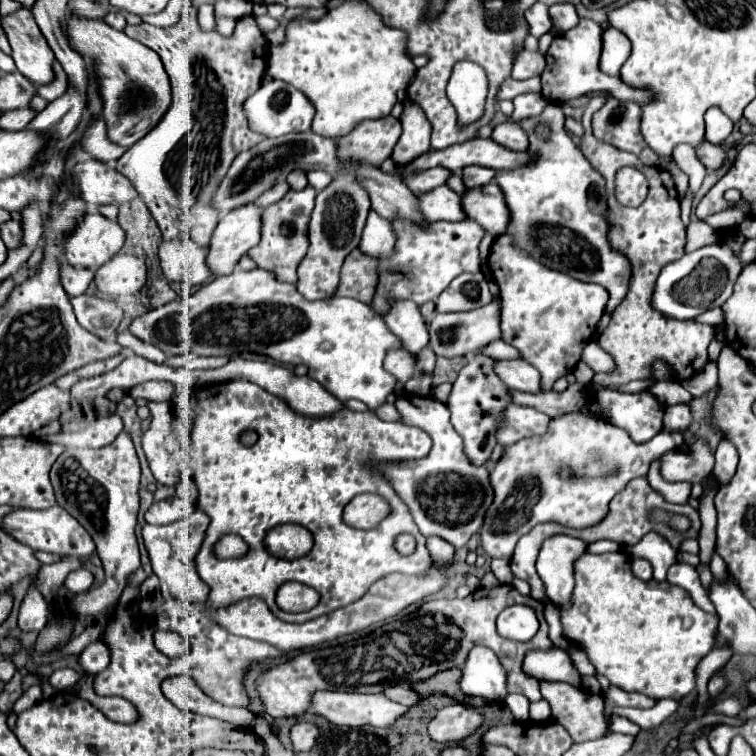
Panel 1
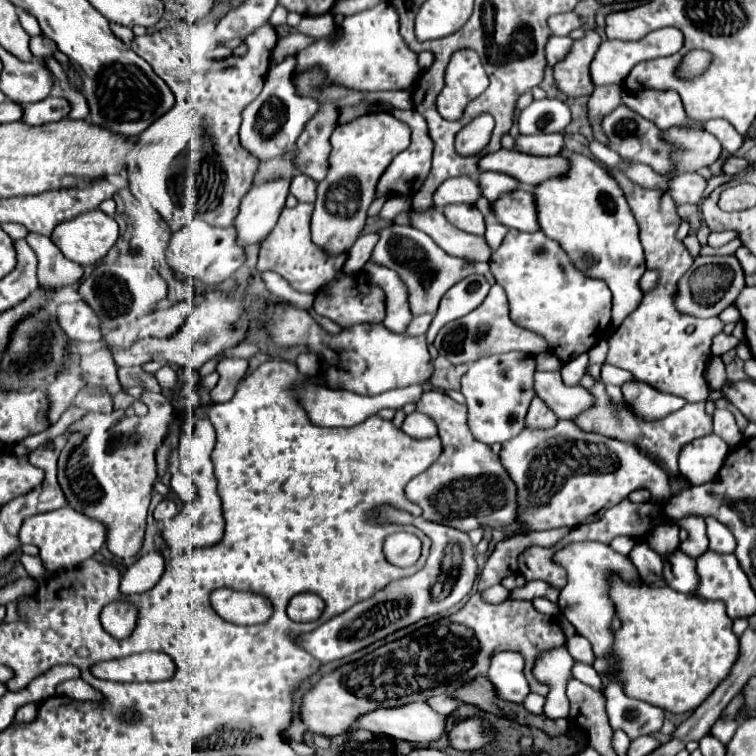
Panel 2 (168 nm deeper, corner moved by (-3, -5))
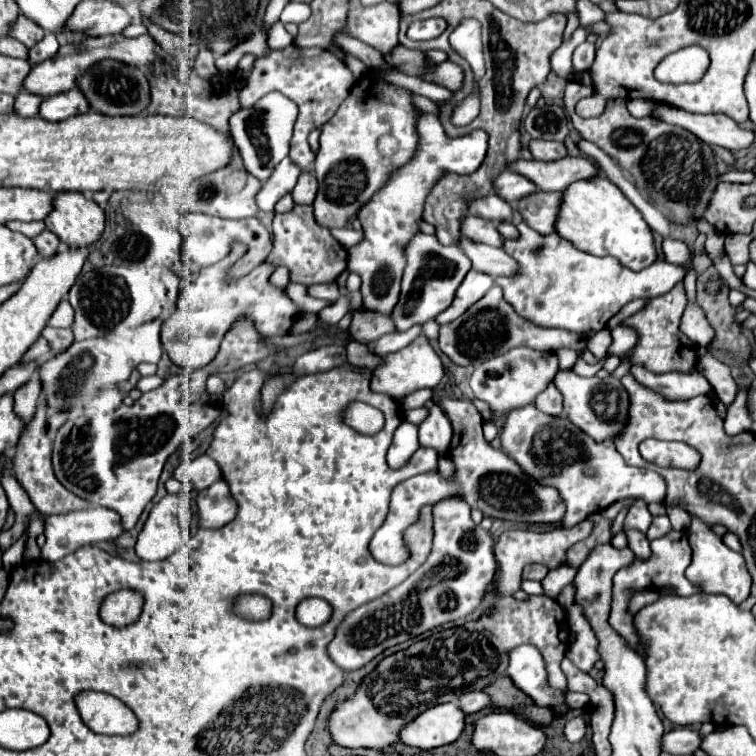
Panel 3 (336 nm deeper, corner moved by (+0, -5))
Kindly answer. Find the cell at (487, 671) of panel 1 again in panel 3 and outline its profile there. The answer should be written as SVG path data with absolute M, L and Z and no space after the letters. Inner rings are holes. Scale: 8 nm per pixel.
M520 645L510 651L506 675L512 679L512 683L516 683L516 687L520 687L520 691L526 691L526 695L538 707L556 707L564 703L564 693L548 687L542 655L532 645Z

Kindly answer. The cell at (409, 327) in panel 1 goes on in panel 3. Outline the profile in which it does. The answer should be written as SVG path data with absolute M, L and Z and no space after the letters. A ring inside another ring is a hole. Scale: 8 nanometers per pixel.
M418 113L416 117L416 131L418 131L418 147L408 163L400 169L394 169L388 181L372 199L360 209L358 217L364 227L364 239L356 247L348 251L348 271L354 271L362 279L360 293L364 297L364 307L380 311L384 315L392 315L398 297L400 297L400 279L404 269L404 255L402 247L408 239L418 233L418 221L422 219L424 199L430 193L432 185L444 171L468 175L480 167L488 149L488 133L486 131L472 131L464 137L450 139L444 135L444 129L436 115Z

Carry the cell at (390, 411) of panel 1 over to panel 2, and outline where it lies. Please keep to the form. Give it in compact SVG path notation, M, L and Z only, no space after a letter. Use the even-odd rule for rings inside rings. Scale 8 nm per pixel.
M415 411L415 413L405 417L403 431L413 439L427 439L427 437L437 435L437 425L429 415L423 415L423 413Z

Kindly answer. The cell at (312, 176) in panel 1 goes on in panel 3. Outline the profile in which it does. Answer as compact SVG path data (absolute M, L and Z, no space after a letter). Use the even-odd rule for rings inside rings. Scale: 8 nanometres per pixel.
M290 45L282 51L270 51L270 55L264 59L256 59L248 83L240 91L240 103L242 107L252 107L262 95L270 91L280 91L282 95L292 99L298 105L300 113L294 125L294 135L290 139L290 159L302 171L310 171L316 161L316 153L308 145L308 133L314 127L328 123L332 113L336 113L340 103L350 95L352 87L354 87L354 77L350 69L332 53L320 47L300 49L296 45Z

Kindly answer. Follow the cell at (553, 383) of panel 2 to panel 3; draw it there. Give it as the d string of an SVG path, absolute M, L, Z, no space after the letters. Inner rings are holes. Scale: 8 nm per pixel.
M558 371L552 383L556 383L556 389L564 397L564 413L584 433L588 433L596 441L604 441L608 437L610 439L616 437L622 431L626 423L626 413L628 413L628 393L620 385L620 381L616 381L614 377L584 379L572 371Z

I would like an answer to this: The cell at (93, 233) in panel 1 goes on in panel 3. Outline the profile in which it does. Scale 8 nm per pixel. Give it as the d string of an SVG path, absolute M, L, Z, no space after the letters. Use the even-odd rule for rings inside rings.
M66 191L54 199L54 211L44 219L46 229L58 235L58 239L70 247L92 247L104 233L104 211L82 193Z

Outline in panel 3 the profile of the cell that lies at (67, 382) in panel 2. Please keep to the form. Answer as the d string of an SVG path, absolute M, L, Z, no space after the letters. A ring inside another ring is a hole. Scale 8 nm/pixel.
M40 399L38 407L36 407L36 413L34 413L34 419L28 423L24 435L20 437L20 441L18 441L16 449L14 449L14 457L12 457L14 477L18 479L18 483L28 493L30 501L34 503L34 507L42 515L58 515L58 513L68 513L68 511L84 509L84 507L88 507L88 501L78 499L70 491L66 491L66 487L62 487L60 481L54 477L52 461L50 461L50 457L52 457L52 439L48 435L46 409L48 409L48 405L44 403L44 399Z

